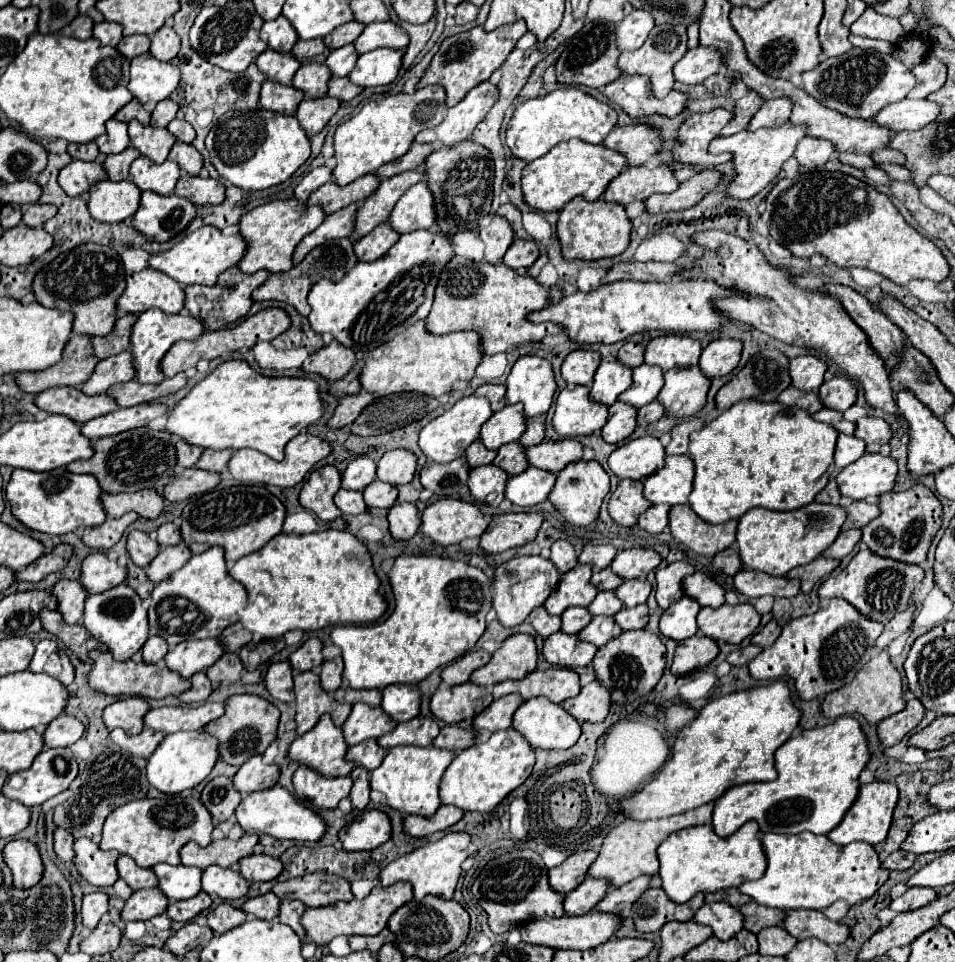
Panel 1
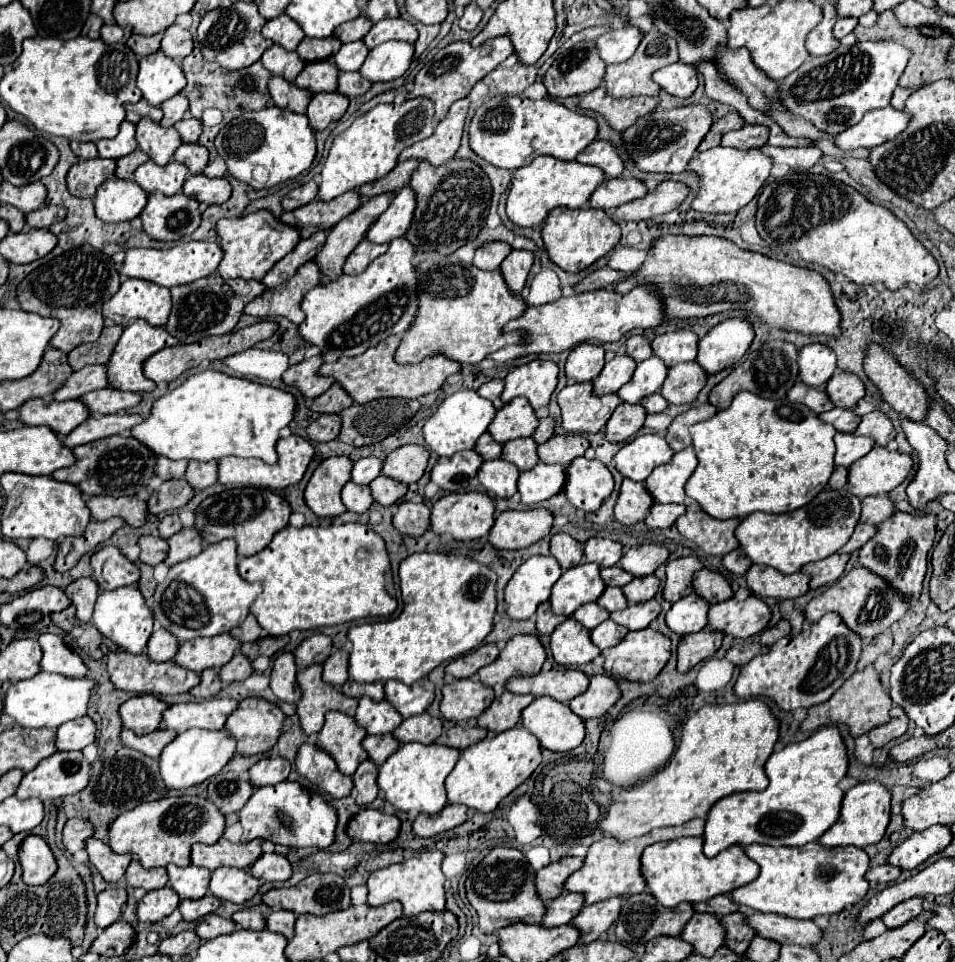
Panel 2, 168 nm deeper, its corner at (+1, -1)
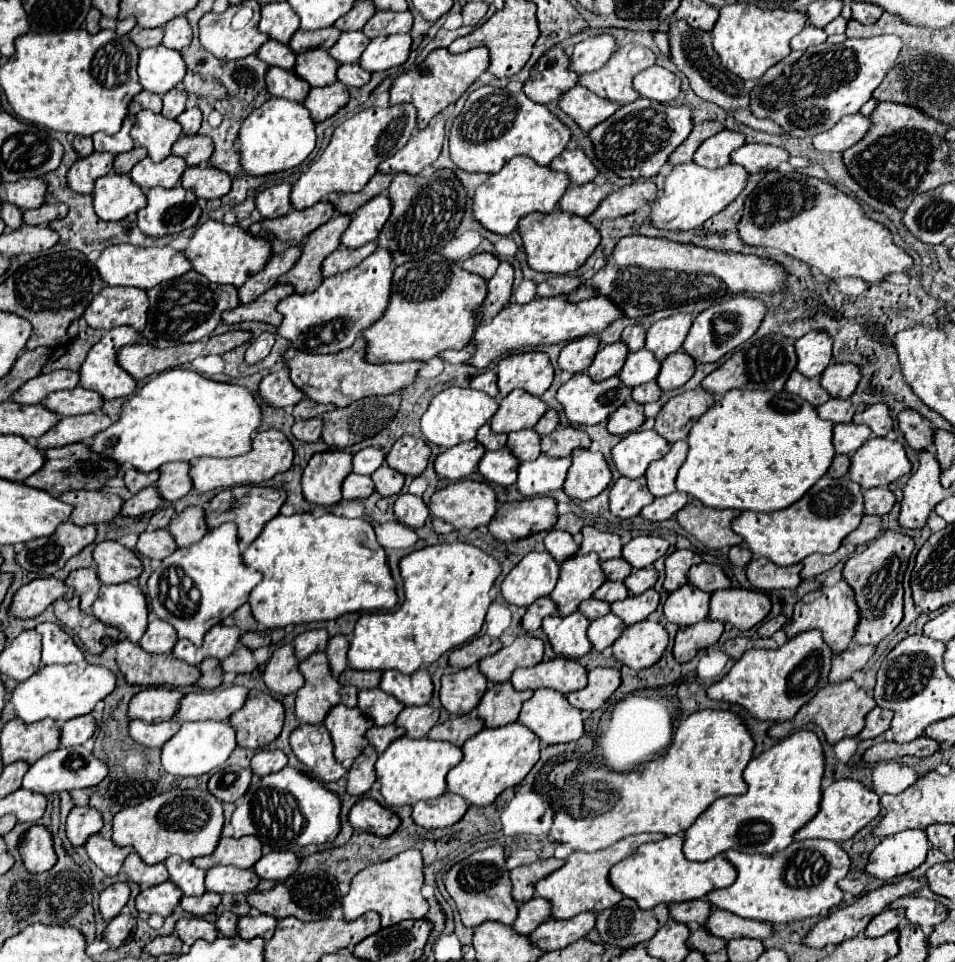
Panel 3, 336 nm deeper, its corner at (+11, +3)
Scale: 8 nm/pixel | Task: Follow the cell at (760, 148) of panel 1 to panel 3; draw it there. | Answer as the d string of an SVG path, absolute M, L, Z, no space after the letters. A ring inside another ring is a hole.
M693 161L673 167L669 177L665 179L661 193L653 203L649 203L649 225L665 231L689 231L703 225L709 217L723 211L747 185L745 169L739 165L725 165L721 169L705 169L695 165Z

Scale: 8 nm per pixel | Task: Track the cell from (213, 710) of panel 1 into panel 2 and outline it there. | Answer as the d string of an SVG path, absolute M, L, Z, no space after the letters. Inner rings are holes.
M213 697L205 701L179 703L171 705L163 711L163 719L159 723L161 729L173 729L177 733L187 731L191 727L217 731L225 725L231 711L237 707L235 699L229 697Z

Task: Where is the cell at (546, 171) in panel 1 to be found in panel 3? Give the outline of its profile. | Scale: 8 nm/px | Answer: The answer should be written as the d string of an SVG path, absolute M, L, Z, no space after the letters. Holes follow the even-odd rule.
M513 157L499 173L493 173L483 185L477 187L473 197L473 217L483 229L497 235L509 235L517 229L519 217L527 213L551 213L567 185L569 181L565 181L563 173L553 173L549 167L529 161L529 157Z

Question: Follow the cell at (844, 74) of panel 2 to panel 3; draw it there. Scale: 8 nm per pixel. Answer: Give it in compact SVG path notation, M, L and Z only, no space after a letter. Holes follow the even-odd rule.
M879 35L869 39L847 39L841 45L813 45L805 51L791 51L783 61L773 65L763 79L755 81L755 87L751 89L751 103L749 109L755 117L771 119L775 121L785 135L789 137L813 137L825 129L831 129L841 117L859 113L859 109L871 99L873 91L883 81L885 73L889 71L889 65L897 59L897 53L901 49L901 39L895 35Z

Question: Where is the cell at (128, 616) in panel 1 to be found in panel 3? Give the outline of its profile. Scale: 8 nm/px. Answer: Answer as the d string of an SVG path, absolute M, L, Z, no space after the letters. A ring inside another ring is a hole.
M135 583L103 585L91 613L103 623L117 627L133 643L139 643L147 629L147 601Z

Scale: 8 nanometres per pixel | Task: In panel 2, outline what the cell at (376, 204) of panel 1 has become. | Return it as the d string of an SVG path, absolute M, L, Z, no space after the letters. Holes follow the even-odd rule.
M381 193L371 199L367 199L355 213L347 215L343 221L339 221L333 231L327 233L327 241L323 251L315 257L323 271L323 281L327 283L335 277L339 277L343 271L345 259L351 255L351 251L359 245L359 241L365 239L371 225L377 221L377 217L389 207L395 193Z

